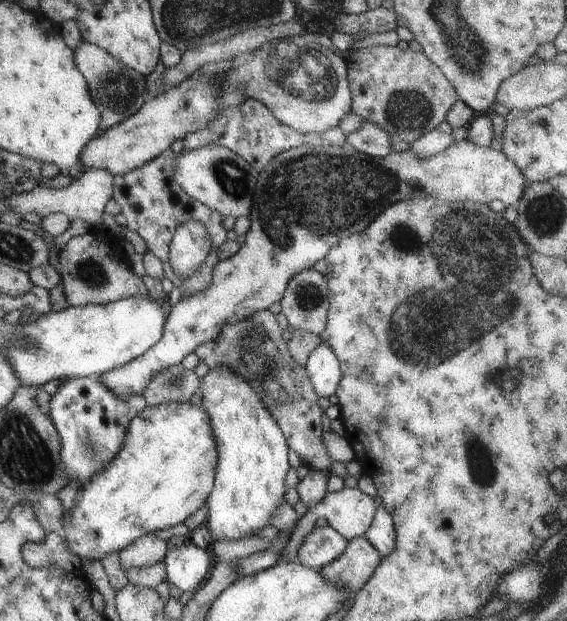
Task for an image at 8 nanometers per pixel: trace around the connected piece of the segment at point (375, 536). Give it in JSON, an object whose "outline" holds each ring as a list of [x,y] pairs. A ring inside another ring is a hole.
{"outline":[[[378,506],[370,527],[366,530],[366,539],[378,550],[382,557],[392,553],[396,545],[395,525],[392,515],[384,506]]]}

